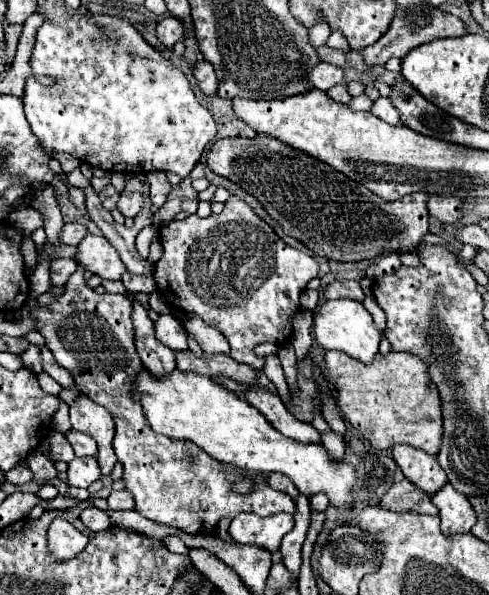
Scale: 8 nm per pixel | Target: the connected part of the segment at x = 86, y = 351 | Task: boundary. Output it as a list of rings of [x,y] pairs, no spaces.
[[[78,266],[66,282],[66,292],[54,304],[40,308],[30,298],[26,310],[38,320],[38,332],[46,338],[46,346],[56,362],[74,374],[76,384],[90,400],[98,402],[114,416],[116,436],[112,446],[124,466],[122,480],[126,490],[134,496],[136,512],[152,522],[202,536],[212,536],[222,518],[234,518],[240,512],[262,516],[278,512],[294,514],[294,500],[274,490],[266,482],[266,476],[252,476],[252,490],[248,494],[234,492],[234,484],[246,480],[238,468],[210,458],[210,454],[194,442],[172,440],[150,430],[142,414],[142,404],[134,396],[136,374],[140,374],[144,366],[134,346],[134,306],[124,294],[96,294],[84,284],[84,268]]]

